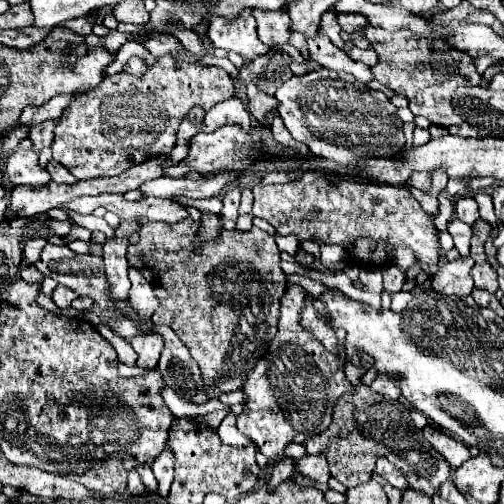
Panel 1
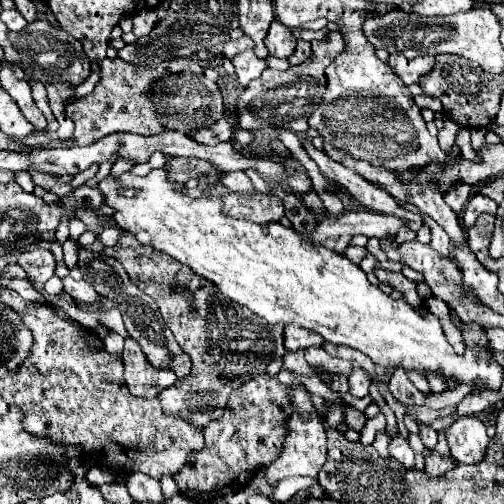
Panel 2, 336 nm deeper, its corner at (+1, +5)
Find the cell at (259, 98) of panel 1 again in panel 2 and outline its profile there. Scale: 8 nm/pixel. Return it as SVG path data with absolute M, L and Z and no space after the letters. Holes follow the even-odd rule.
M243 50L237 56L231 58L235 70L237 70L237 80L241 86L247 86L251 80L259 78L261 72L265 70L265 60L259 60L259 56L255 56L253 50Z

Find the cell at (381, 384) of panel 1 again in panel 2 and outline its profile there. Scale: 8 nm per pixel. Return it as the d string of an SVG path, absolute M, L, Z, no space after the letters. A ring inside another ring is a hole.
M353 370L351 376L347 378L349 380L349 394L355 396L355 398L363 398L369 394L369 378L365 374L365 370Z

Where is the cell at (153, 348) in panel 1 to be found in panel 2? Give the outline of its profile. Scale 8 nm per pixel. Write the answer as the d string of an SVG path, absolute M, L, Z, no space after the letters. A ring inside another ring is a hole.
M127 338L123 350L123 376L131 394L151 398L169 388L177 378L167 370L155 368L143 354L137 340Z

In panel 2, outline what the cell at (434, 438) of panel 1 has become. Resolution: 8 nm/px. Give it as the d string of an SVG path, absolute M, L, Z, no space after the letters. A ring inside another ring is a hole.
M461 416L447 428L447 442L459 464L479 464L489 444L487 426L477 416Z

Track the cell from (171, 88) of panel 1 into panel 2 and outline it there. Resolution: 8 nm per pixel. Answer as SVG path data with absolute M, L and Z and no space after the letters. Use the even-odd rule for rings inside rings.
M105 58L101 64L101 80L95 86L95 90L67 106L67 116L73 118L75 122L75 132L73 132L75 142L79 146L87 146L113 132L137 132L145 136L163 132L159 114L155 112L149 98L149 90L157 80L179 72L191 72L201 76L203 68L193 58L165 60L163 64L157 66L135 66L121 58Z

